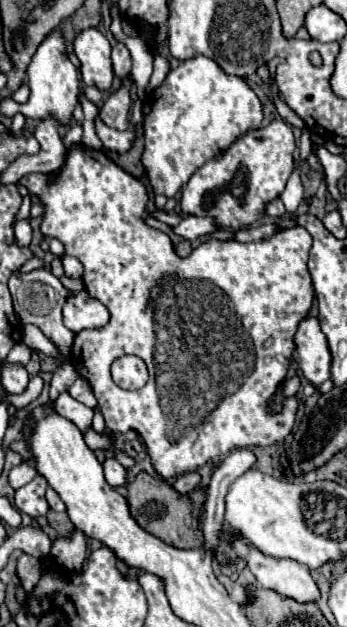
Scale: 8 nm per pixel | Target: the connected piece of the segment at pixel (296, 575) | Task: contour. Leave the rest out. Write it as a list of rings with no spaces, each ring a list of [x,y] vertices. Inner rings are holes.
[[[230,535],[230,547],[240,559],[246,561],[248,569],[254,573],[262,587],[278,591],[286,597],[294,597],[300,603],[318,599],[318,587],[304,565],[292,559],[266,557],[250,541],[234,535]]]

